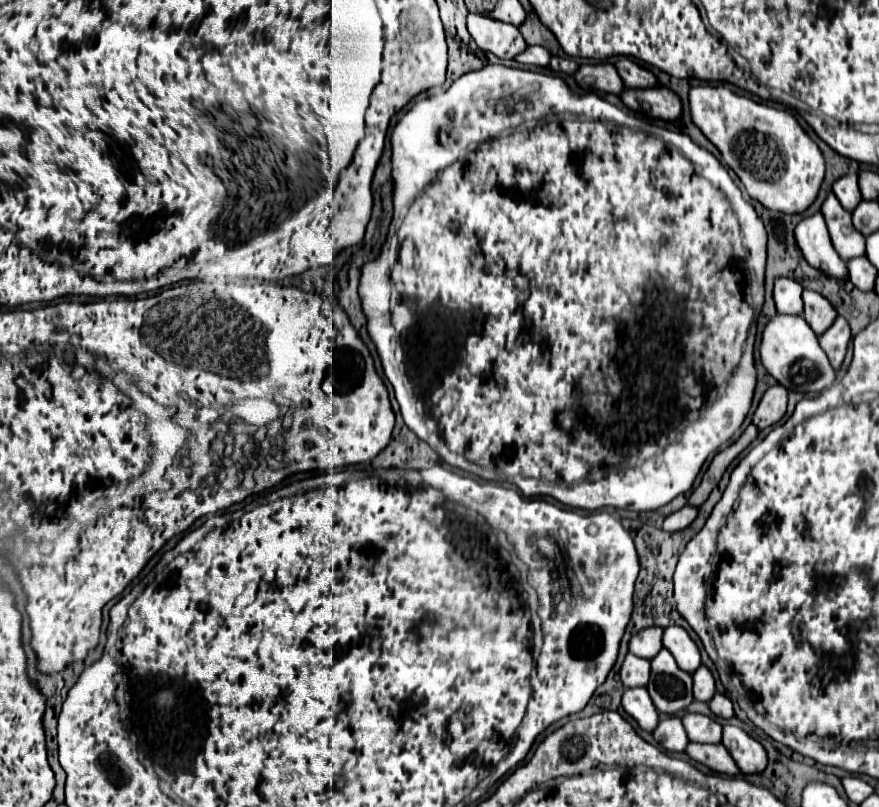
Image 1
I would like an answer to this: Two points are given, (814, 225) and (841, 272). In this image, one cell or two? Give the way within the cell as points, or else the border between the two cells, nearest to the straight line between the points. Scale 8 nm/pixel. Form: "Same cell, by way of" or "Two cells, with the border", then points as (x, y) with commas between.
Same cell, by way of (825, 249)

